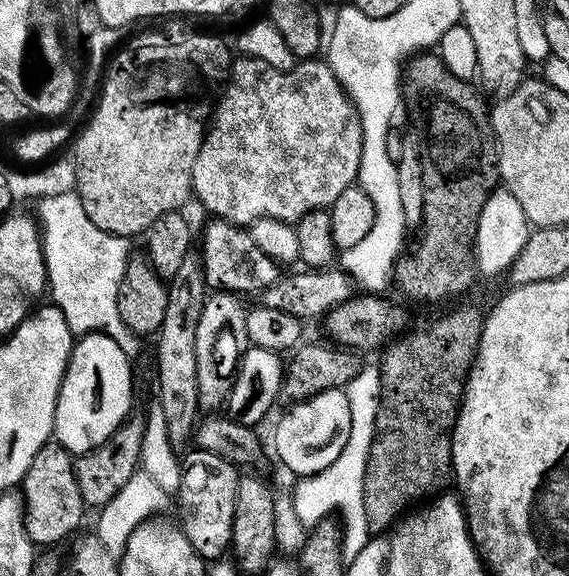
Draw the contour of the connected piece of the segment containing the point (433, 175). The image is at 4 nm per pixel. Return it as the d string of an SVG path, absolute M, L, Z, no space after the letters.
M419 52L405 63L404 73L402 75L402 102L404 103L404 114L410 117L410 122L414 125L416 133L422 137L420 141L421 149L424 151L422 163L424 164L424 214L422 216L422 224L417 231L418 243L414 246L411 254L403 253L401 257L394 263L393 281L398 281L398 286L411 298L414 302L442 302L445 298L454 298L457 294L462 294L474 282L476 277L475 265L475 242L477 240L477 226L481 209L484 208L485 201L496 187L499 185L498 176L498 147L494 140L494 130L490 127L490 111L487 103L482 103L482 98L476 91L470 87L471 83L465 78L457 78L452 76L452 72L448 72L448 68L443 64L442 59L434 52Z

